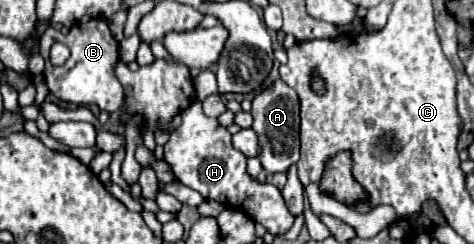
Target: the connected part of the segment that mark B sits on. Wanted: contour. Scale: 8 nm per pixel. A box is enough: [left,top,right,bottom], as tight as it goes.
[38,19,124,113]

